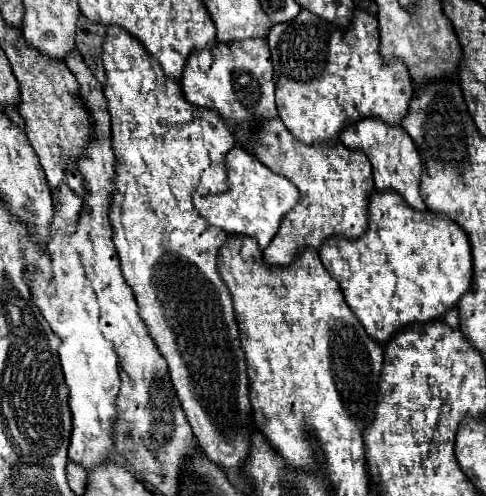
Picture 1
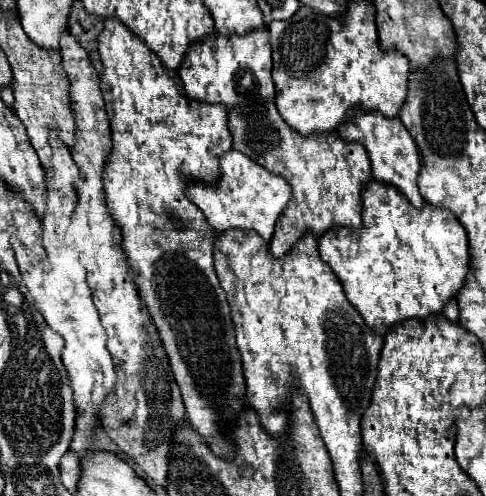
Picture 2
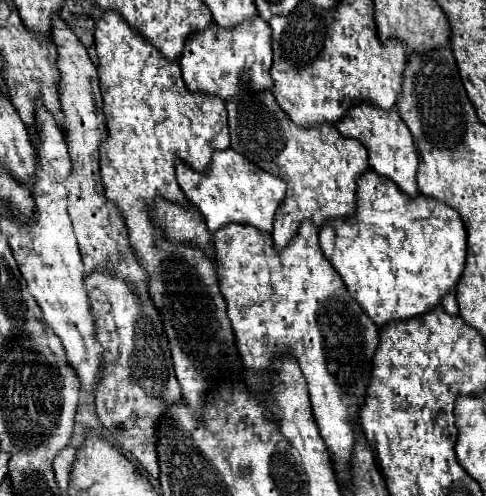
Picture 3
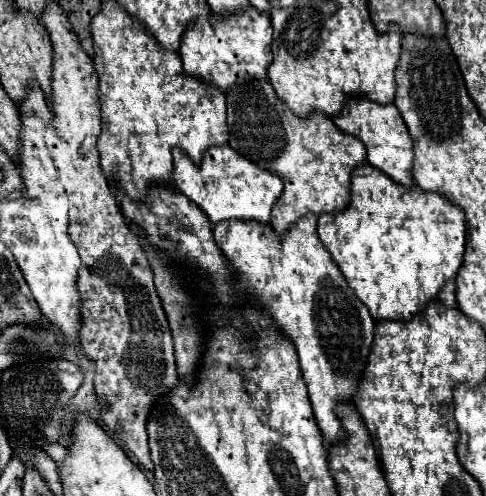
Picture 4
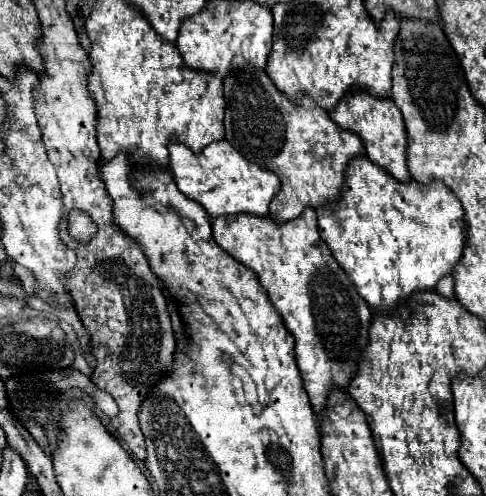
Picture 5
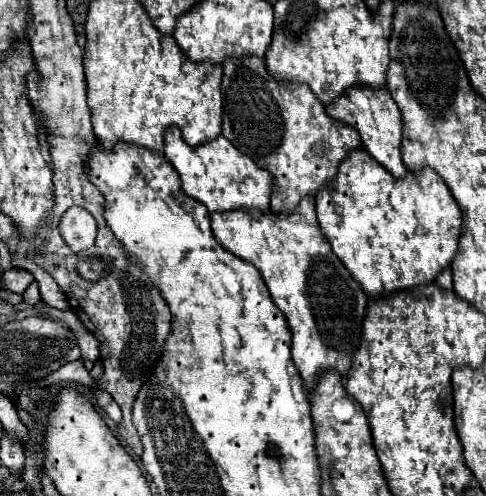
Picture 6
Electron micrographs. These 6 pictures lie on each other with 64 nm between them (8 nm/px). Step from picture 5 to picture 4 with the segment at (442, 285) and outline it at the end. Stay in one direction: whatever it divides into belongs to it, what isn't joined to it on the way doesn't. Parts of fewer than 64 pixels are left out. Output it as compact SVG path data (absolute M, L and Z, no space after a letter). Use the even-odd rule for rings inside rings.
M448 280L448 284L442 286L442 290L438 292L438 298L446 304L446 306L456 306L456 298L454 298L454 280Z

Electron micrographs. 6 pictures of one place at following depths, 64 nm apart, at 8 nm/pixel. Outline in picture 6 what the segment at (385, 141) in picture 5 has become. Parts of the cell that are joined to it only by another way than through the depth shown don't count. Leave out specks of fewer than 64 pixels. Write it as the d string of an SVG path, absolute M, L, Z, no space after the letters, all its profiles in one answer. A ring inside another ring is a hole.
M354 86L344 90L332 104L326 106L328 116L340 122L348 122L348 126L356 128L362 140L362 146L370 152L370 156L380 162L392 176L402 178L406 174L406 166L402 162L400 154L400 142L402 142L402 118L396 102L392 100L390 92L386 88L368 88L368 86Z

